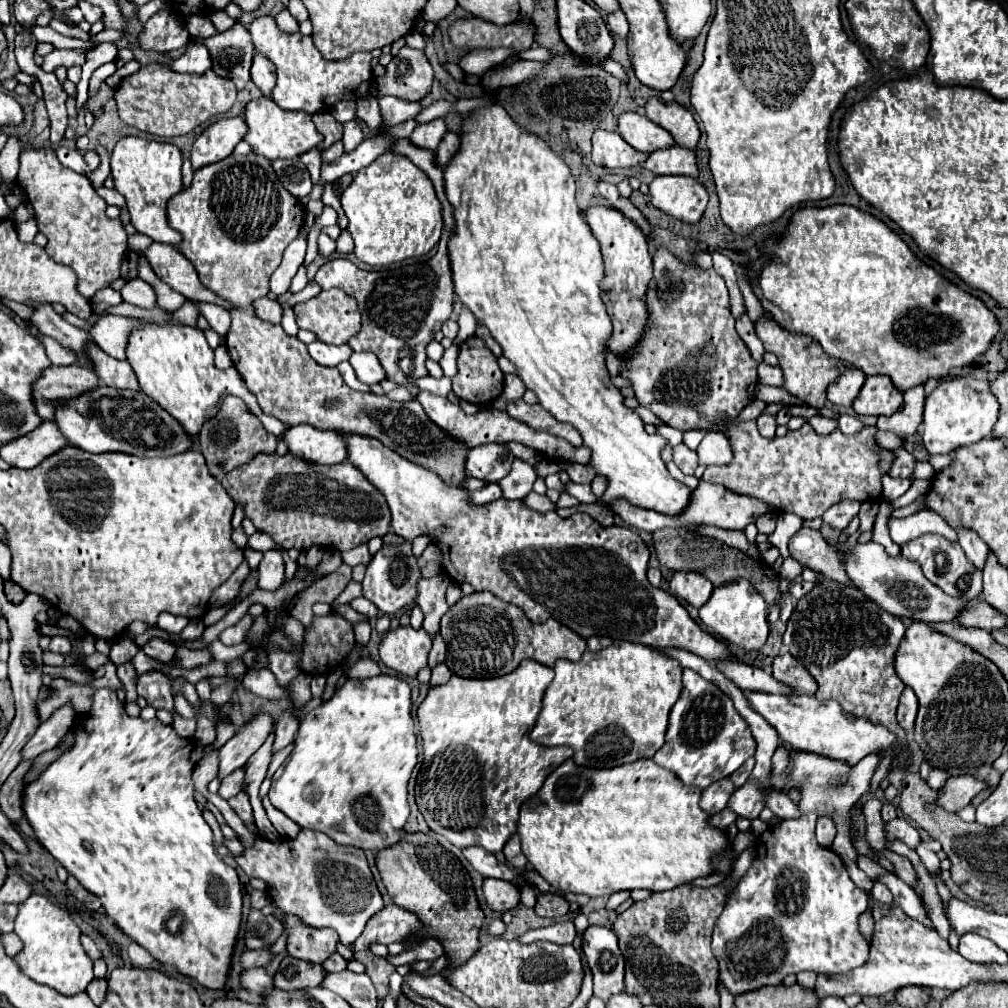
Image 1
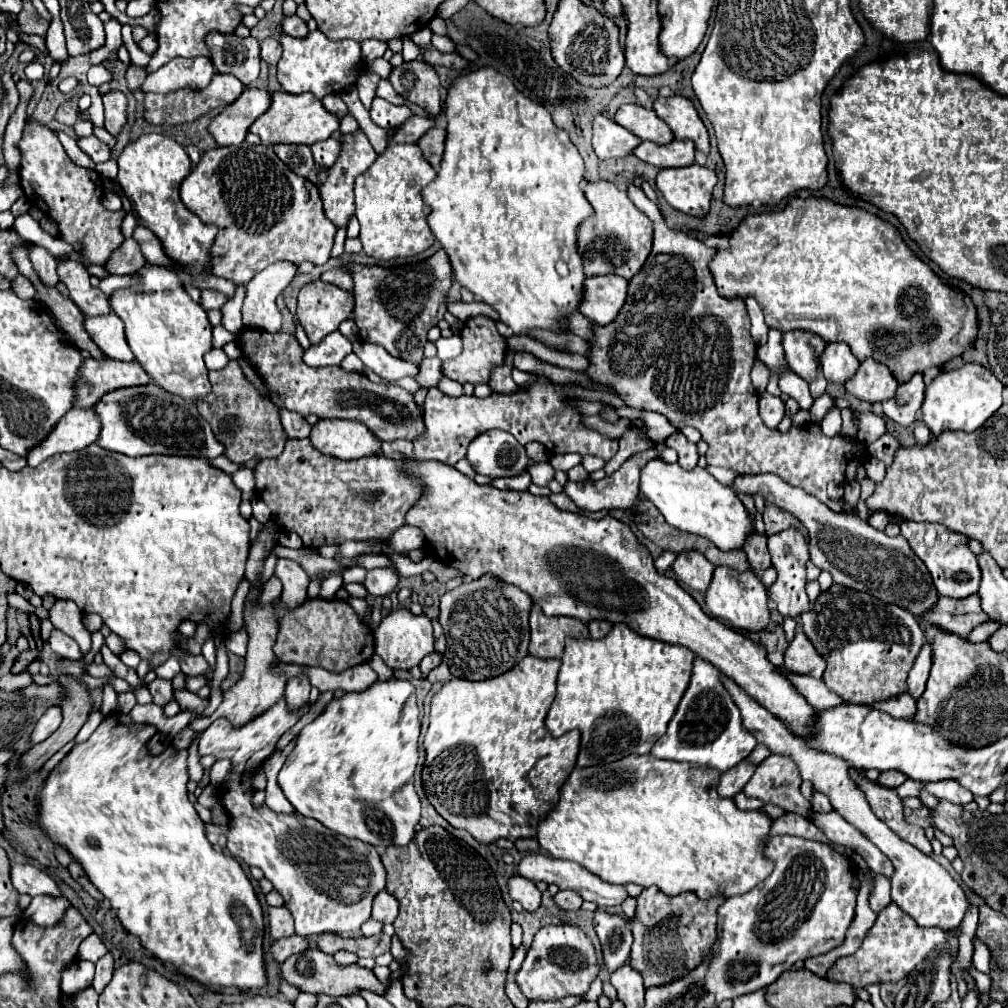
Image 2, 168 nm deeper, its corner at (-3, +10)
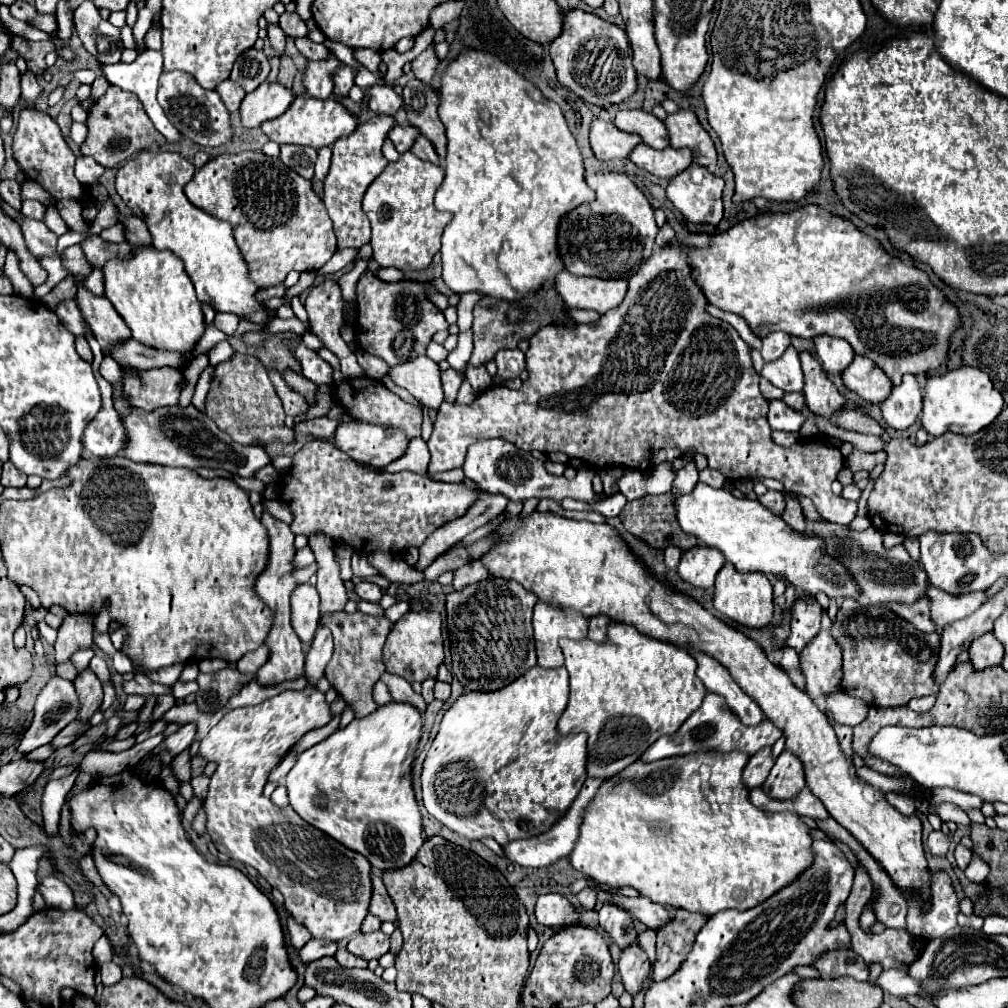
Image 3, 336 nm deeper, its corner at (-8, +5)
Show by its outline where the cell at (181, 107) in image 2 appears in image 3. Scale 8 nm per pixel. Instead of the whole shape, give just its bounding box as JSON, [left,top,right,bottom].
[217,79,245,111]

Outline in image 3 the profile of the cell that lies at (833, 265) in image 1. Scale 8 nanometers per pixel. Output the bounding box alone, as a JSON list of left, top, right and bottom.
[689,205,963,385]

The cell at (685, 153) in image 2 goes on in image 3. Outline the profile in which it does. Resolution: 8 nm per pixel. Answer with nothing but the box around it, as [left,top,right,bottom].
[629,143,693,179]

